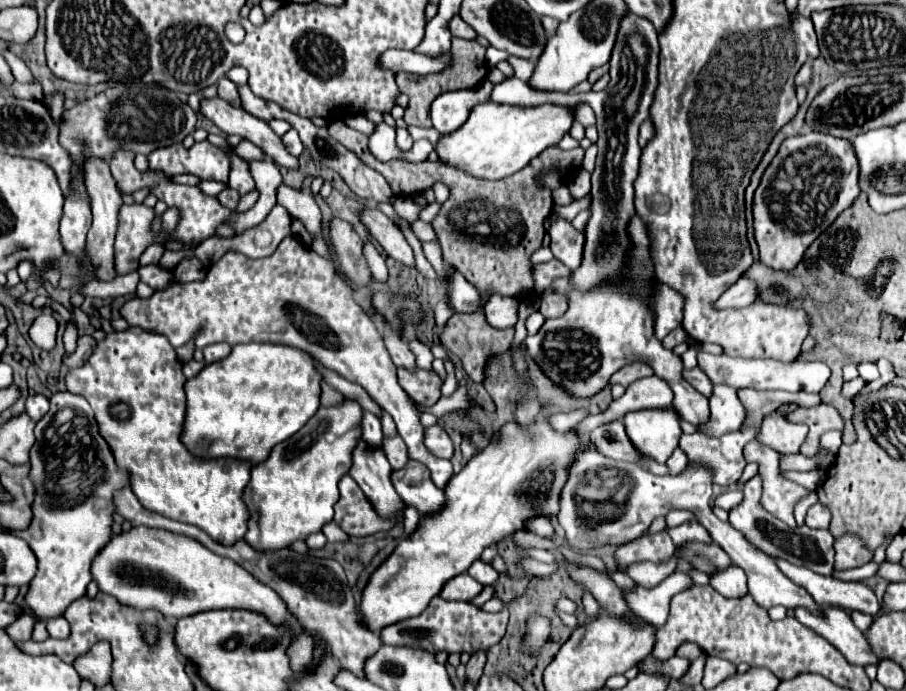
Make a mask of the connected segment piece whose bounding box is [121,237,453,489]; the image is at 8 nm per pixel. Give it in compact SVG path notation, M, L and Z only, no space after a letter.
M287 237L285 241L281 241L277 251L263 259L249 259L235 251L225 253L215 265L209 267L205 281L173 283L165 291L157 291L149 299L133 299L123 305L121 315L123 315L123 319L127 319L129 325L165 335L173 347L181 347L187 341L193 341L197 345L197 349L203 349L205 345L219 343L219 341L225 341L229 345L271 343L271 345L297 347L297 349L309 353L321 365L337 371L341 377L345 377L353 383L359 383L393 417L397 431L401 433L401 437L409 449L409 457L419 463L425 463L429 467L431 479L439 489L443 489L453 475L451 461L435 457L421 443L423 441L423 425L419 423L419 411L415 409L415 405L407 397L407 393L399 387L397 367L391 361L373 319L367 315L367 311L363 307L359 307L355 303L353 289L349 287L349 281L341 273L337 273L333 261L317 255L313 249L303 247L293 237Z

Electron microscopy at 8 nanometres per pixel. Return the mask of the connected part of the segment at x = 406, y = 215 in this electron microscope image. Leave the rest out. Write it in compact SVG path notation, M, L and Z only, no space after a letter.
M397 197L397 201L393 203L393 209L395 209L395 213L397 213L399 217L403 217L403 219L407 219L407 221L415 221L417 215L419 215L419 211L421 211L421 209L413 203L411 197Z

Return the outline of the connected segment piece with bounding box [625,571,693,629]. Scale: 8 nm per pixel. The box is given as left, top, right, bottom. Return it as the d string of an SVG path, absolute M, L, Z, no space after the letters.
M675 571L673 575L669 575L665 581L661 581L657 587L653 589L643 589L637 587L633 593L625 591L627 597L627 605L631 607L631 611L635 611L643 621L651 623L653 627L661 629L663 623L667 621L669 615L669 601L675 593L683 591L687 585L691 585L693 581L689 579L689 575Z

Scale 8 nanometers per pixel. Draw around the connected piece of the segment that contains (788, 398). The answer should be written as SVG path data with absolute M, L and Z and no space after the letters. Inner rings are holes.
M741 389L741 391L737 391L737 397L739 397L739 401L741 401L741 403L743 403L743 407L745 407L745 411L747 411L747 417L745 417L745 421L743 421L743 425L741 425L741 429L747 429L747 427L759 427L759 425L761 425L761 421L763 421L763 417L765 417L765 415L767 415L767 413L773 413L773 411L777 411L777 409L779 409L779 407L781 407L781 405L787 405L790 403L796 403L799 406L811 405L811 403L809 403L809 401L813 401L813 395L819 395L819 394L805 393L803 391L801 391L799 393L789 393L789 392L785 392L785 391L757 391L757 389Z

